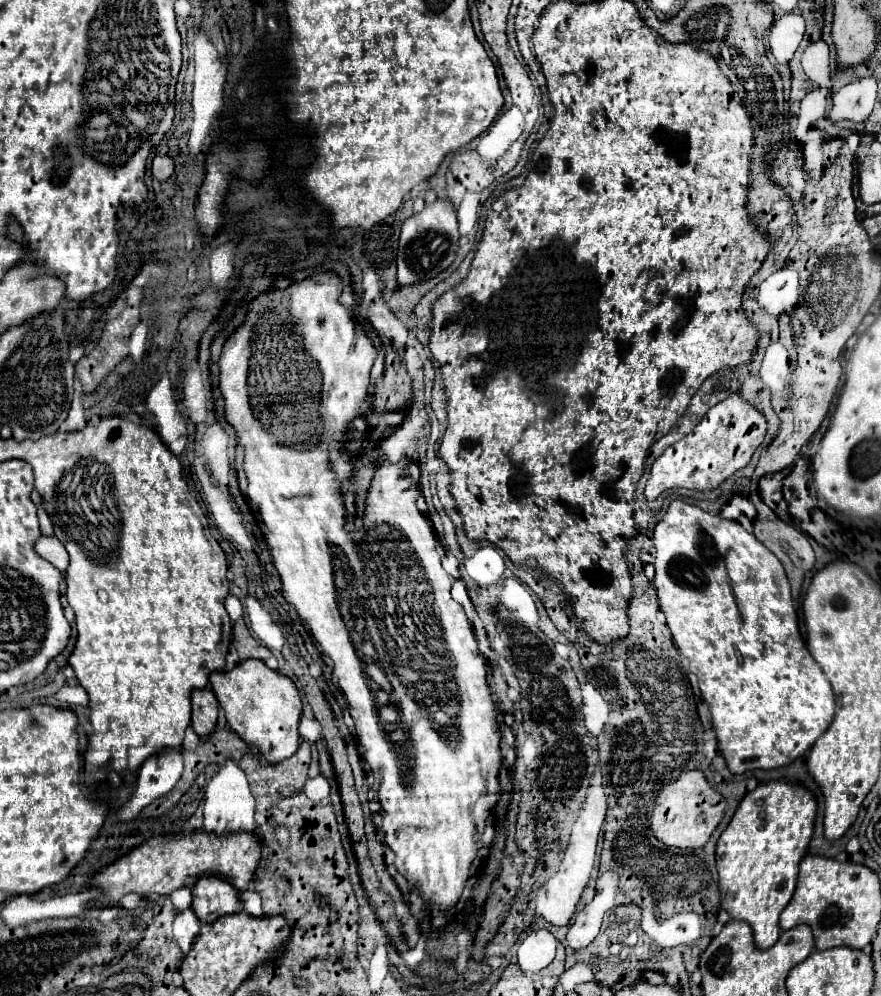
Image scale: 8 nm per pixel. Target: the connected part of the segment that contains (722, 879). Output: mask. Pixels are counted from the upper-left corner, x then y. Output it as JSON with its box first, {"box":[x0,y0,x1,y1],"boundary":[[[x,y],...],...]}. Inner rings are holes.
{"box":[716,781,816,949],"boundary":[[[770,781],[764,785],[758,785],[750,795],[742,799],[738,805],[730,825],[724,829],[724,833],[718,839],[716,845],[716,869],[718,869],[718,889],[720,889],[720,905],[728,911],[728,915],[734,921],[744,921],[752,927],[754,933],[754,945],[758,949],[770,949],[778,937],[778,917],[792,899],[796,877],[798,877],[798,865],[806,853],[806,847],[812,837],[814,827],[814,815],[816,815],[816,801],[800,785],[788,785],[782,781]]]}

